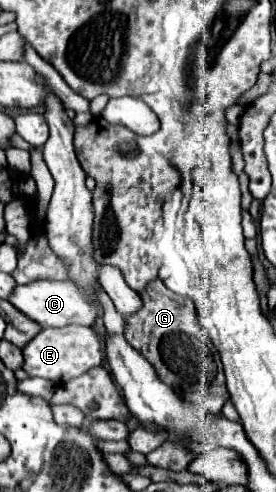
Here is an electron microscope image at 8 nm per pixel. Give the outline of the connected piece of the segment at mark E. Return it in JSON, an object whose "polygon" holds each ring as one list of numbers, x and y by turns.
{"polygon":[[64,326,44,328,24,350,24,370,30,376,42,376,56,384,64,384,74,376,88,372,102,362,102,344,92,328,86,326]]}

